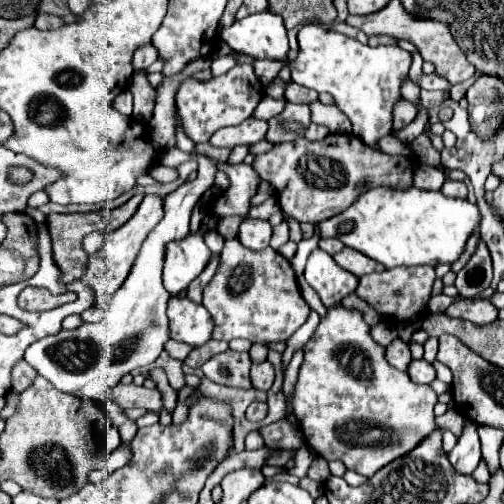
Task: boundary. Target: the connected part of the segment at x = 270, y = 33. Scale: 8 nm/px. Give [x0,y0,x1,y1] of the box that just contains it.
[221,10,289,60]

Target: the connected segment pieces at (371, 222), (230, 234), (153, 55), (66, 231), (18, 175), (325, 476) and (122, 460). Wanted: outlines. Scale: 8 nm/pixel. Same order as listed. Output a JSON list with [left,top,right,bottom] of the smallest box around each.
[[319,186,479,268],[217,216,241,239],[131,44,157,70],[47,194,143,284],[9,166,33,184],[307,458,329,484],[105,444,131,473]]

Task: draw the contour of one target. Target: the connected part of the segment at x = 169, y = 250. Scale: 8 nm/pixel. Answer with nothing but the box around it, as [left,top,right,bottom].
[163,232,211,296]

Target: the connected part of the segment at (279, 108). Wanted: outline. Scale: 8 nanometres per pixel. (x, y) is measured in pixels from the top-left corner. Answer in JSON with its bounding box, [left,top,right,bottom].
[253,96,287,120]

